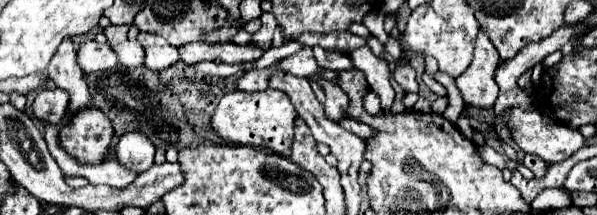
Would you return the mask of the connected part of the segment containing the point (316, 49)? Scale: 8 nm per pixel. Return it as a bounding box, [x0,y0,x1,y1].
[312,45,354,71]

